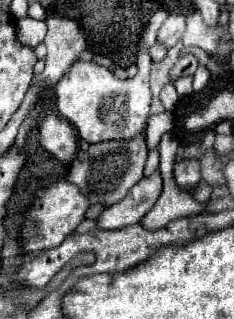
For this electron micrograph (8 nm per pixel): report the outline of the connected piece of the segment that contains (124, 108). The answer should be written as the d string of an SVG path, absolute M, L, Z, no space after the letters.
M142 38L140 39L136 47L138 73L127 82L119 80L111 70L101 68L95 62L75 60L55 86L55 106L59 116L67 118L67 122L71 122L77 128L79 136L89 144L111 140L117 136L135 136L147 126L151 102L149 80L152 62L148 50L142 44Z

